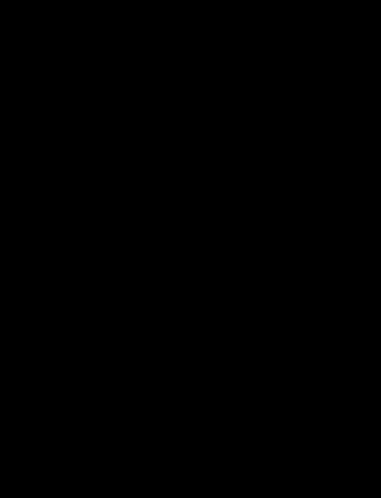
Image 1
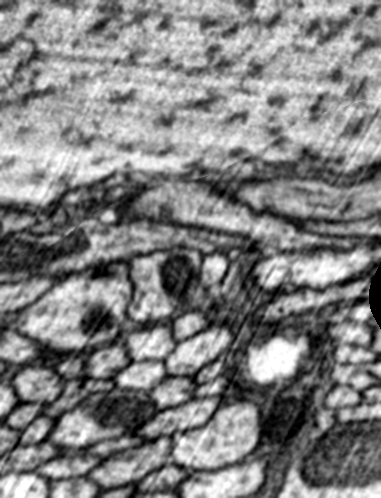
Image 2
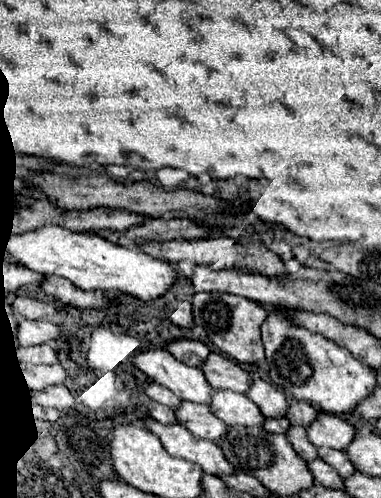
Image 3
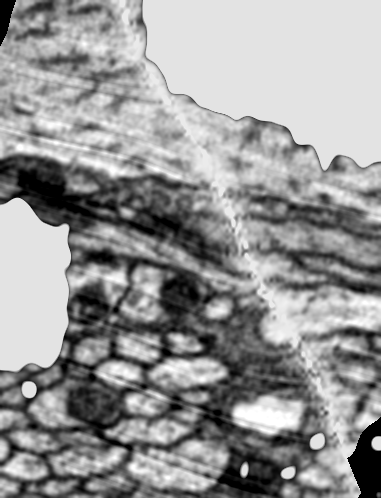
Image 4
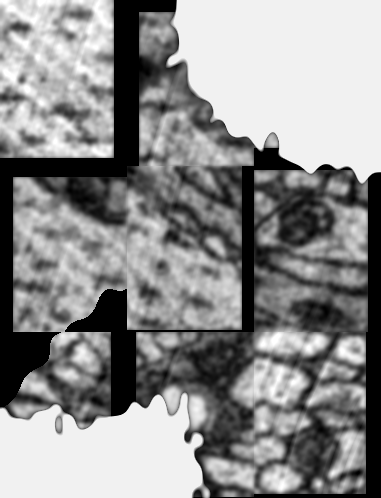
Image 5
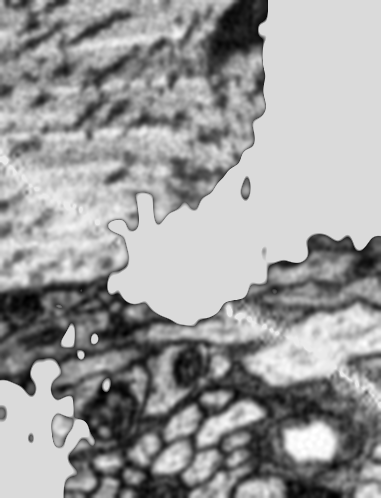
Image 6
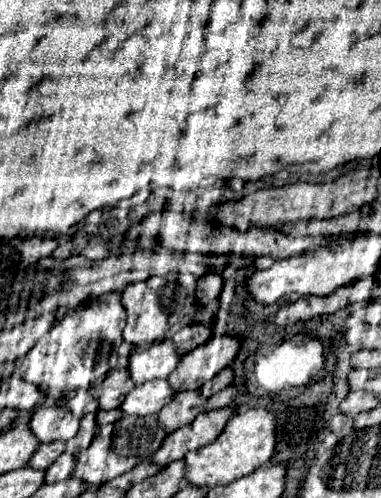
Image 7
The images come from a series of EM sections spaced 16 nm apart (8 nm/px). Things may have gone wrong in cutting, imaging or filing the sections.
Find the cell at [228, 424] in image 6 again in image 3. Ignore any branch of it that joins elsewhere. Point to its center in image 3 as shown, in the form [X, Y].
[187, 382]

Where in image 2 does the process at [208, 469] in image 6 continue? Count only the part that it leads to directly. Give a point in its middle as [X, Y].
[178, 390]

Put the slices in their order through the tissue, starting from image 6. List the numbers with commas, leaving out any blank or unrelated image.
6, 5, 3, 4, 7, 2

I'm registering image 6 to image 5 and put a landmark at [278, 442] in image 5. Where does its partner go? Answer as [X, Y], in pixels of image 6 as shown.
[192, 484]

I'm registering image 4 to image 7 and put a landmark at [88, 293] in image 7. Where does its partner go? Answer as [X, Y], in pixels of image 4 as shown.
[105, 247]

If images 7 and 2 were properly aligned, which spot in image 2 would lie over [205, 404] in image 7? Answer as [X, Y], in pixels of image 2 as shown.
[198, 390]

